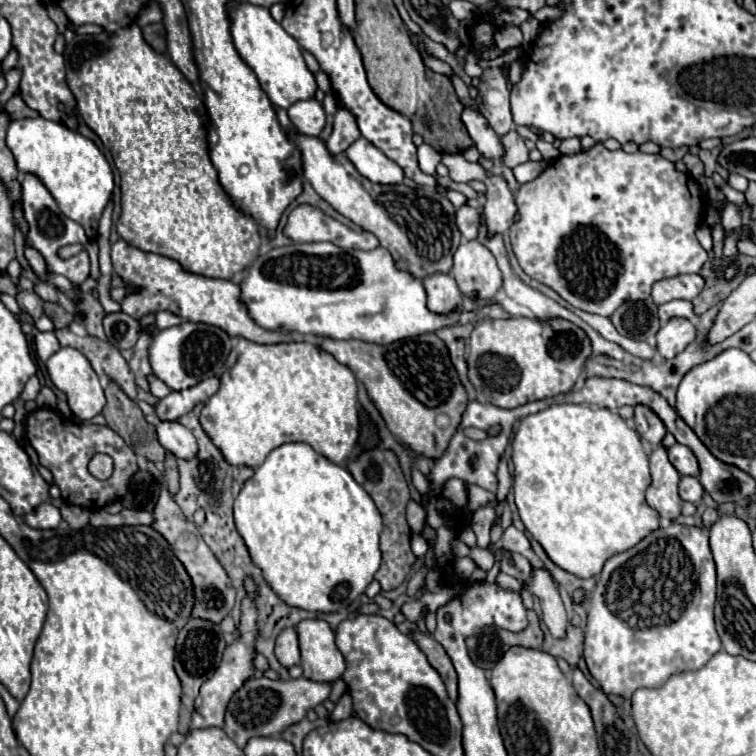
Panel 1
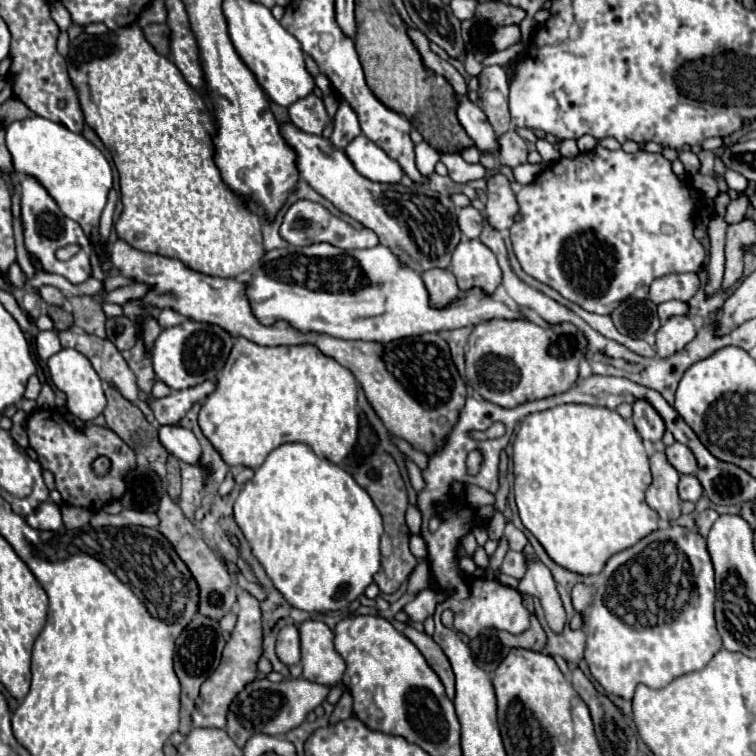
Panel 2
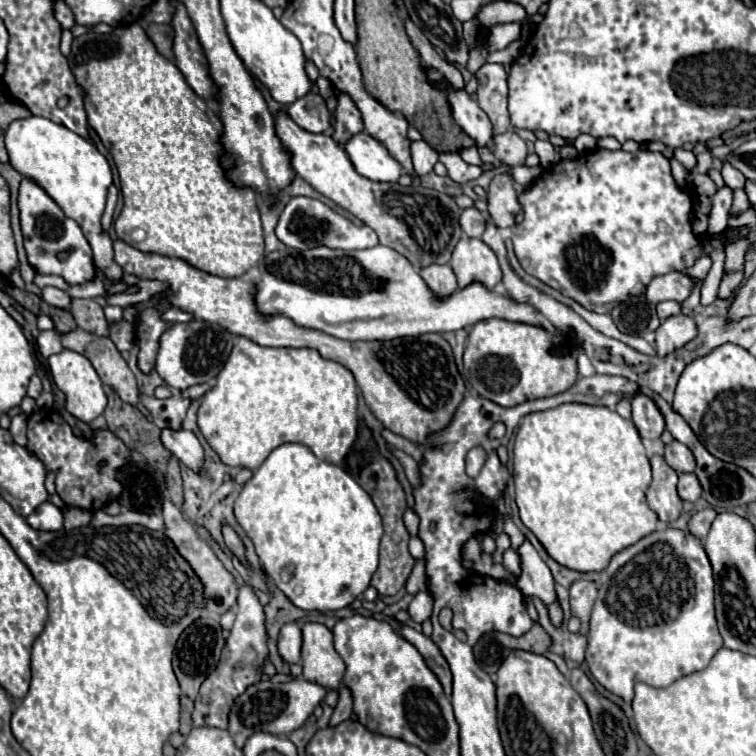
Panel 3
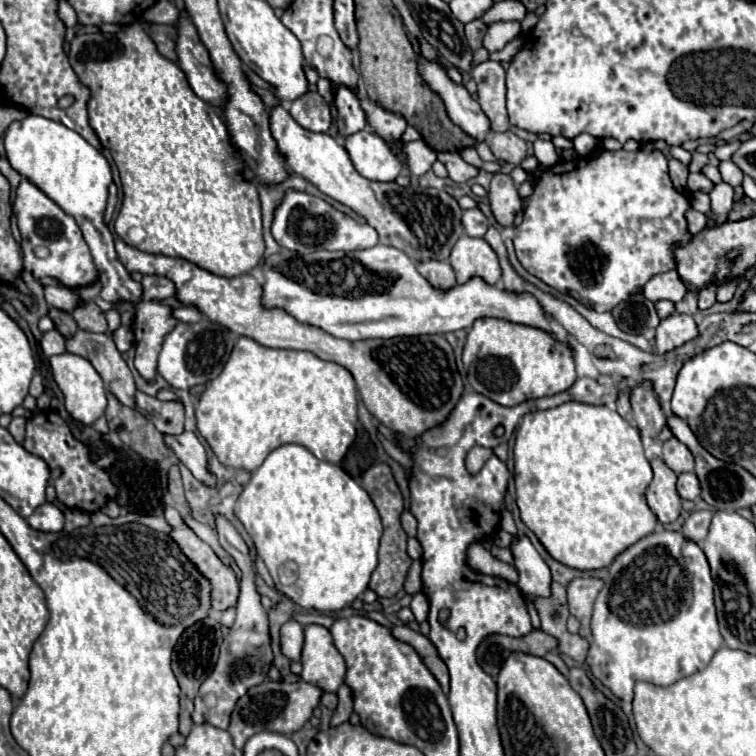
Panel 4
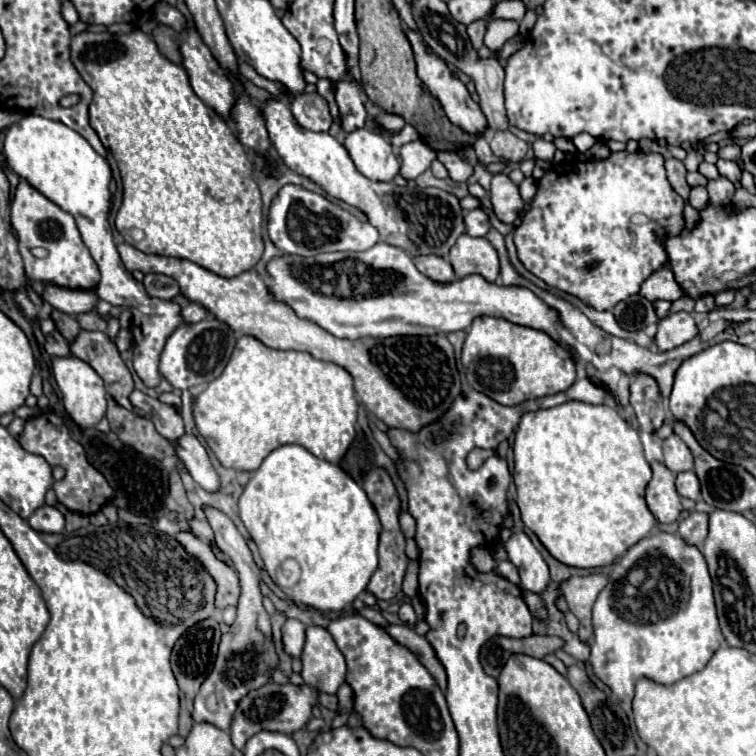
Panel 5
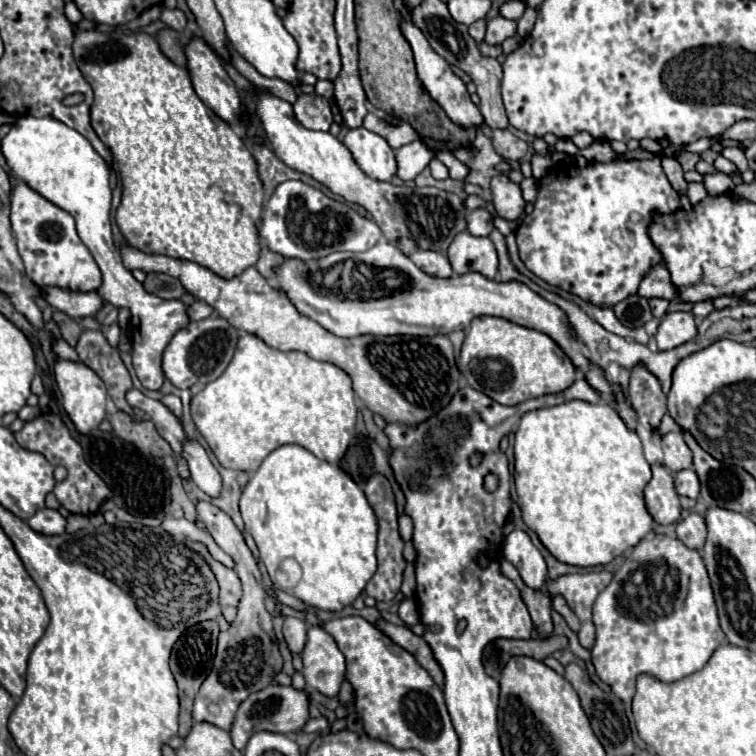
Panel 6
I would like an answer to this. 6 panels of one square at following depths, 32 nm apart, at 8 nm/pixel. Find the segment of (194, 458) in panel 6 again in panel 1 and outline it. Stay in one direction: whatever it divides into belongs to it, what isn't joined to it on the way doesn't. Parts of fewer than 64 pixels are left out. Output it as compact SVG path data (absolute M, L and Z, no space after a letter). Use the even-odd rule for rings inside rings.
M158 420L156 424L158 440L160 444L172 452L178 458L194 458L198 452L196 440L188 428L184 428L180 422L168 422L168 420Z

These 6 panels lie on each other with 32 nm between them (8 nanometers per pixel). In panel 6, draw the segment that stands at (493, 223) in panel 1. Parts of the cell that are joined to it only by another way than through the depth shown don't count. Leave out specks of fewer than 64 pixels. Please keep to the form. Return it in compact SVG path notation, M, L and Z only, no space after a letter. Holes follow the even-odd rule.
M496 174L492 178L492 204L500 218L504 220L516 220L524 212L524 198L520 192L520 186L510 182L506 174Z

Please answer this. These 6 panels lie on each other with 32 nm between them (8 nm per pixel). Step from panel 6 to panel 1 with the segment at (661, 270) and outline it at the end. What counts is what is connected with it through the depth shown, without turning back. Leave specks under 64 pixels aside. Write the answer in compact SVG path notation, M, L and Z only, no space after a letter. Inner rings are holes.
M682 274L676 278L666 278L654 284L652 300L656 304L664 304L676 298L694 300L704 290L704 278L700 274Z

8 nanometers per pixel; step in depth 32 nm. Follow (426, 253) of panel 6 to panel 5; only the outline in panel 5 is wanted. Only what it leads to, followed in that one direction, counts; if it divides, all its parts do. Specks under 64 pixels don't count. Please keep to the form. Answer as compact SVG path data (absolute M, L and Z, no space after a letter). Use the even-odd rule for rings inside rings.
M418 256L418 258L414 258L414 264L430 280L440 280L440 284L448 284L448 280L454 280L454 270L448 264L448 260L444 260L444 258L438 258L438 256Z

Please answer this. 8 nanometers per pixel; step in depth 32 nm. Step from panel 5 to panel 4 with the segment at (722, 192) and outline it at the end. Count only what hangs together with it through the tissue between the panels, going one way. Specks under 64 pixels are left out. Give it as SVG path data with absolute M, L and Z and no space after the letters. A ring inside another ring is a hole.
M726 182L722 184L714 184L712 192L710 192L710 200L712 200L712 210L710 210L710 222L714 226L722 226L728 220L728 214L732 210L732 198L734 198L734 188Z

